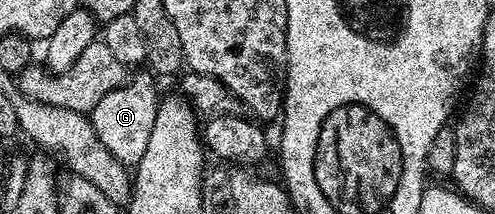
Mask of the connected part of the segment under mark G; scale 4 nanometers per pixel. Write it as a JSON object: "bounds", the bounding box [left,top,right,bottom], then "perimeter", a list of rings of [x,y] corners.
{"bounds":[89,74,161,165],"perimeter":[[[150,74],[147,75],[139,75],[136,79],[128,78],[123,86],[113,89],[113,93],[105,93],[105,97],[101,97],[101,101],[97,101],[97,105],[89,112],[93,129],[101,144],[105,145],[105,149],[117,161],[126,165],[138,165],[141,157],[145,157],[154,122],[159,116],[161,94],[155,88],[156,80]]]}

